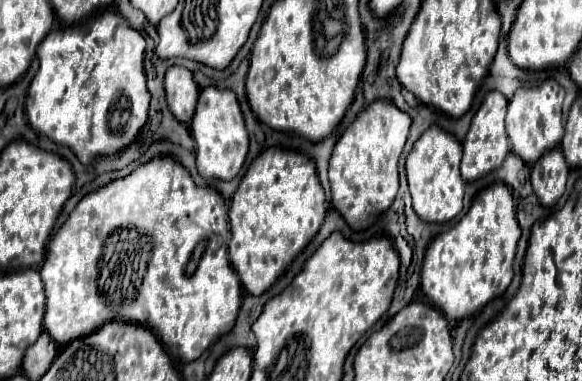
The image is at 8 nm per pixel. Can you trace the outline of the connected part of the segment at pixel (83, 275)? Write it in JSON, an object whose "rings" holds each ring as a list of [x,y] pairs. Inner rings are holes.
{"rings":[[[155,157],[131,175],[87,193],[53,235],[41,267],[47,297],[43,327],[55,343],[67,345],[109,321],[131,321],[147,325],[171,357],[191,363],[233,329],[241,307],[241,281],[227,255],[229,239],[223,197],[211,187],[197,187],[177,159]]]}

